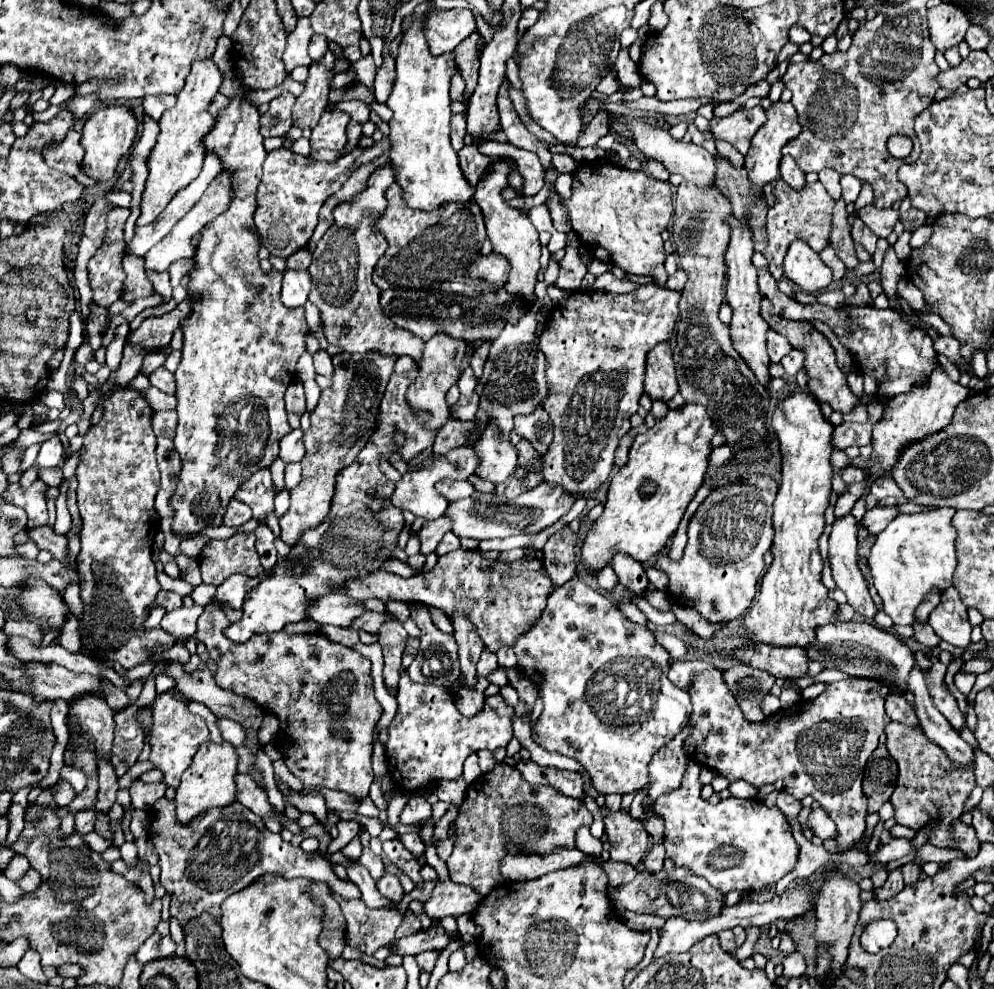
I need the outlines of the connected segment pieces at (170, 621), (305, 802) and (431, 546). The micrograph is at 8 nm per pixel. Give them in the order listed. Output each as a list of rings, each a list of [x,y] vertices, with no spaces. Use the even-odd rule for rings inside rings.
[[[194,605],[192,609],[188,607],[180,607],[176,611],[170,611],[164,615],[162,619],[162,629],[166,633],[170,633],[174,639],[180,637],[192,637],[196,633],[196,621],[202,615],[202,607]]]
[[[278,783],[278,789],[282,791],[282,795],[290,795],[290,803],[296,805],[300,811],[308,811],[312,813],[322,825],[326,825],[328,819],[328,807],[326,807],[326,799],[320,793],[312,793],[312,795],[298,795],[296,791],[288,791],[286,787],[282,787]]]
[[[440,517],[440,519],[434,519],[434,521],[426,521],[420,529],[420,543],[422,543],[420,553],[424,553],[424,555],[432,553],[436,549],[438,541],[442,539],[442,535],[450,529],[452,529],[452,519],[450,517]]]

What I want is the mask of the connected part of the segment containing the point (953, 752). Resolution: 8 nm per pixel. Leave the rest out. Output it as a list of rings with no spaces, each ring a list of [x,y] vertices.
[[[914,665],[910,671],[908,679],[908,689],[914,693],[914,705],[916,705],[916,715],[920,725],[924,727],[924,733],[938,743],[946,755],[956,763],[956,765],[974,765],[974,753],[972,747],[962,739],[962,735],[944,719],[944,715],[936,709],[932,703],[928,689],[924,687],[924,677],[920,665]]]

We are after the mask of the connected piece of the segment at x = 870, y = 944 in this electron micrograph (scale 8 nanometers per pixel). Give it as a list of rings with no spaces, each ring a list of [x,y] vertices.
[[[874,921],[867,925],[860,942],[865,951],[877,953],[886,949],[896,937],[896,925],[892,921]]]

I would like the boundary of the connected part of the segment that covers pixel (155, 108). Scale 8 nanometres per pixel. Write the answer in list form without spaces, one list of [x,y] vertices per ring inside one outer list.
[[[174,95],[146,97],[146,99],[142,99],[142,105],[144,105],[144,111],[158,121],[162,117],[162,113],[174,105]]]

